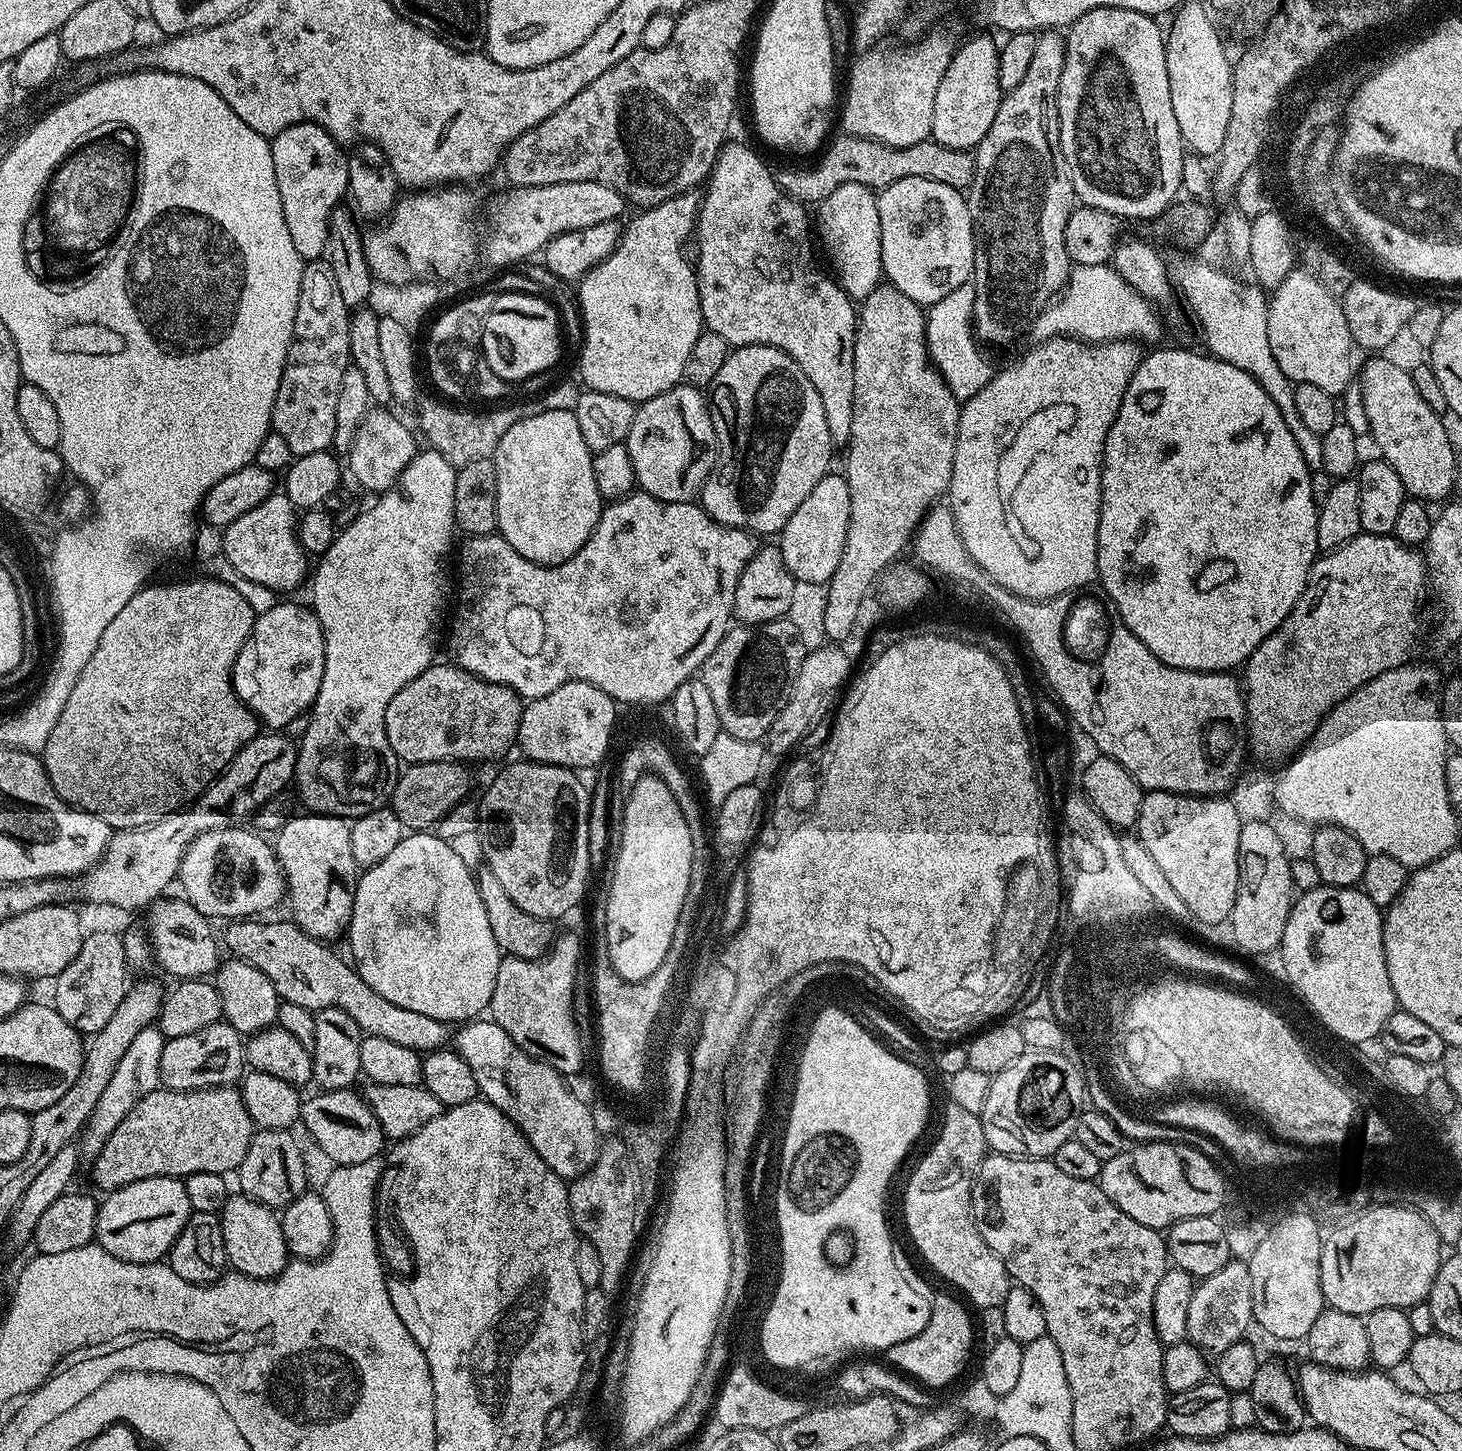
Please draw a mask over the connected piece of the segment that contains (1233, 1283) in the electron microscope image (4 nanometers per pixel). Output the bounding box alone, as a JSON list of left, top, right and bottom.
[1186,1258,1254,1354]

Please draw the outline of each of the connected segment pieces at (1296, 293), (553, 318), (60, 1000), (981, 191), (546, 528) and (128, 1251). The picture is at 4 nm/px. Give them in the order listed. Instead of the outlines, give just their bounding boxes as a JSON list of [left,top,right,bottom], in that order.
[[1266,270,1354,398],[480,292,562,381],[54,931,130,1034],[966,30,1077,345],[494,410,602,565],[95,1176,193,1264]]

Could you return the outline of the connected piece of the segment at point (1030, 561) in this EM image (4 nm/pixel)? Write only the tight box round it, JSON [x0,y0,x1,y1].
[946,336,1142,600]

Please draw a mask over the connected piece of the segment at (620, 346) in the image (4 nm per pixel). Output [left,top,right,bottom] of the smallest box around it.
[578,190,704,402]

